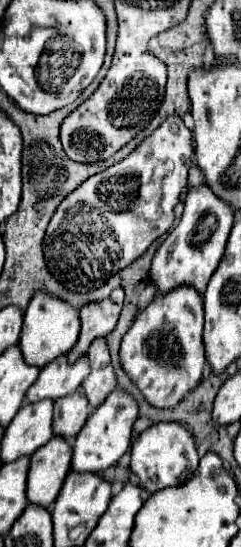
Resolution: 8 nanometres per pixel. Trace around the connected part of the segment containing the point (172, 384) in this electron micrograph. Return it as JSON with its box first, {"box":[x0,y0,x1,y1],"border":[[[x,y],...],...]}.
{"box":[120,286,206,408],"border":[[[192,286],[176,288],[168,294],[156,294],[142,310],[122,338],[120,364],[128,378],[144,394],[146,402],[156,408],[174,408],[202,380],[206,364],[204,344],[204,306],[202,296]]]}

